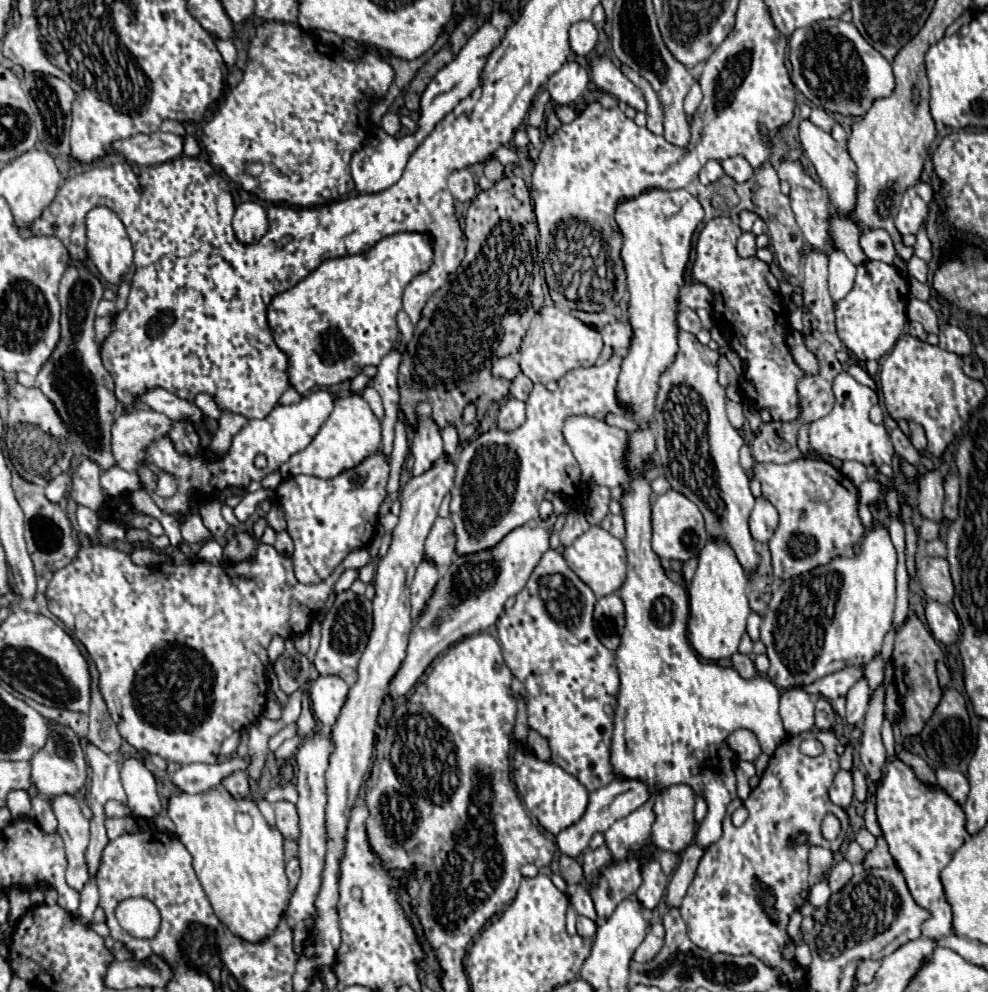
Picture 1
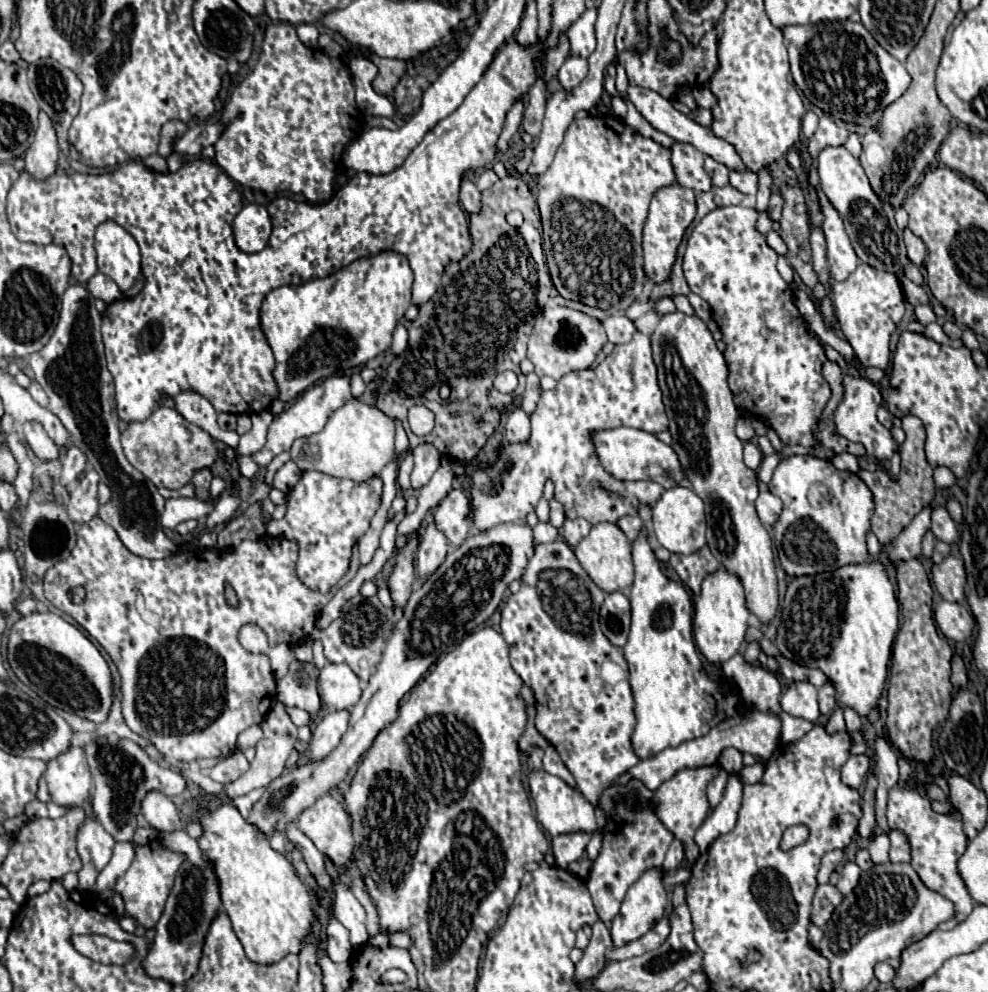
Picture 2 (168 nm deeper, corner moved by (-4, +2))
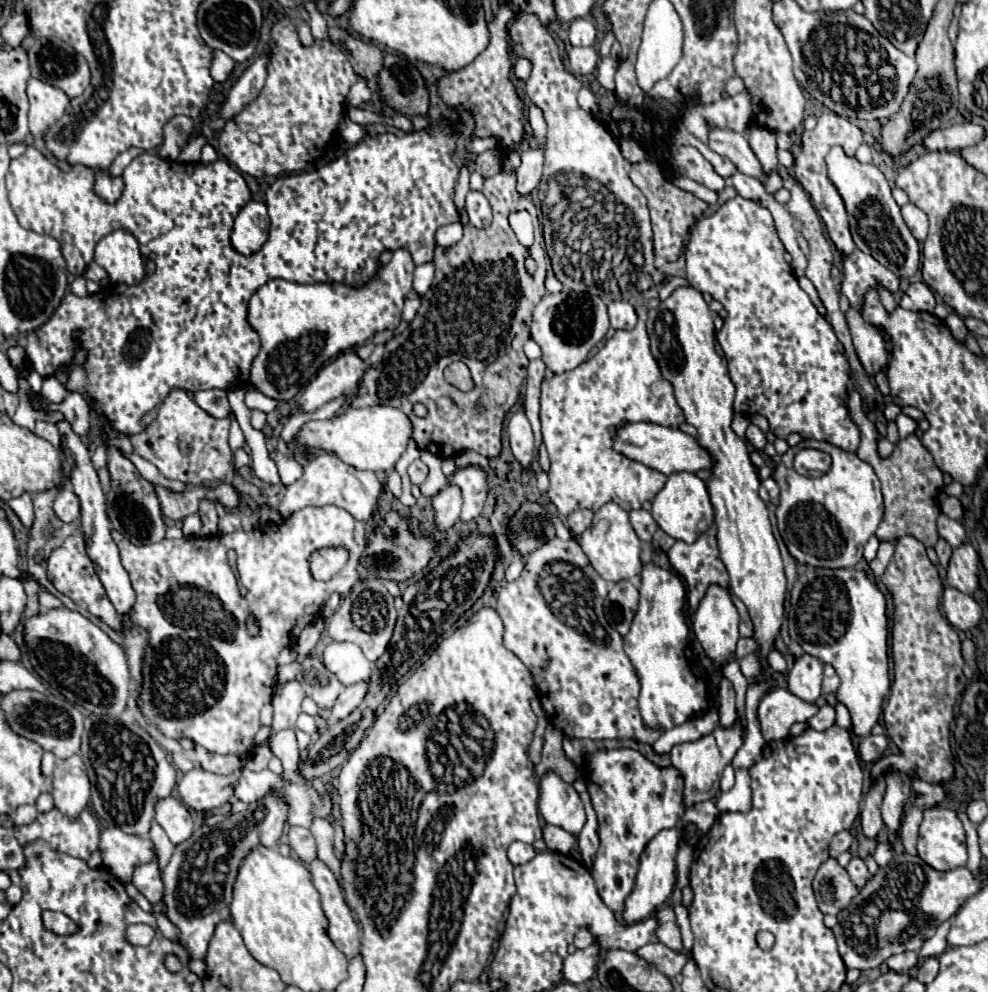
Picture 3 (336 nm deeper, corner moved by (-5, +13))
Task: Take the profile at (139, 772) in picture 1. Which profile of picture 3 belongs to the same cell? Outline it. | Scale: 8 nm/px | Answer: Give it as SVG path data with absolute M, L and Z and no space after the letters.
M173 796L163 798L155 804L155 820L161 824L173 844L183 842L185 838L189 838L189 834L193 834L195 822L189 810Z

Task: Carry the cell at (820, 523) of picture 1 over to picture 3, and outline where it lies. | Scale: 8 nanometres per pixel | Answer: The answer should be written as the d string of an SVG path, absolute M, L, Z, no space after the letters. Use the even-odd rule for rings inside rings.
M803 440L781 456L781 462L773 470L773 478L781 488L777 526L789 554L799 564L809 564L815 568L853 568L863 558L863 546L875 534L883 516L881 484L873 468L867 462L861 462L857 454L837 450L827 442ZM803 448L815 448L829 454L833 460L829 472L821 478L807 478L795 472L793 458ZM831 516L839 528L835 538L831 536Z

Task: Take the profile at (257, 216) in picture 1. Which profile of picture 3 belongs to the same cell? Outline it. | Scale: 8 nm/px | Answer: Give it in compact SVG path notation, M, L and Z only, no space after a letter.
M251 200L235 218L235 226L231 232L231 244L241 254L257 252L269 234L269 214L263 202Z

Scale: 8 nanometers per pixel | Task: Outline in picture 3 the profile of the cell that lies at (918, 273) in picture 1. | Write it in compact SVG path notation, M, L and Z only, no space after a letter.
M905 204L905 206L901 206L901 214L903 214L905 224L909 226L911 234L913 234L919 242L923 242L923 240L927 238L927 230L929 230L929 222L927 222L925 212L919 210L919 208L913 206L913 204Z

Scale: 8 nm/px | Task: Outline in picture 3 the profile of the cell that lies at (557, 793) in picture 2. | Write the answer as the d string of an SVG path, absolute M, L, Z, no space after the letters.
M547 772L539 782L539 812L547 824L579 834L585 826L585 810L579 794L555 772Z

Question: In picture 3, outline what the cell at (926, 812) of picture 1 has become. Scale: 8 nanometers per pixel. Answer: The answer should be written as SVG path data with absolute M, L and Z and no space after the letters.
M933 806L923 812L917 852L923 862L941 872L963 868L967 864L965 830L953 810Z

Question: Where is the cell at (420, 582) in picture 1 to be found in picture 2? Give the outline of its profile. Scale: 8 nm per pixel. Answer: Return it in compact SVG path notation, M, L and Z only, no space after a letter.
M428 523L424 533L422 533L422 539L420 539L420 547L418 547L418 573L420 573L420 581L416 583L422 585L422 581L428 579L428 575L432 575L440 565L442 561L446 559L446 553L448 553L450 545L448 545L448 539L444 537L444 533L440 533L440 529L436 529L436 523Z

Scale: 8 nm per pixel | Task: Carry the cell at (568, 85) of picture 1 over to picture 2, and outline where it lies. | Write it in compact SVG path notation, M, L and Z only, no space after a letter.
M568 55L558 71L558 81L564 89L574 89L588 75L588 61L576 55Z

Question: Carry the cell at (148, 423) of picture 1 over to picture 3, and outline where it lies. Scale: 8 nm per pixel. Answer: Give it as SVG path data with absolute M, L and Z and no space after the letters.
M171 390L167 394L165 402L159 406L157 418L143 432L131 434L129 440L133 444L133 454L153 462L165 478L181 480L187 486L201 486L203 482L221 480L221 478L225 478L233 470L233 454L231 454L231 448L229 448L227 436L229 436L229 418L217 420L217 418L205 414L205 410L201 410L193 402L191 394L187 394L185 390Z

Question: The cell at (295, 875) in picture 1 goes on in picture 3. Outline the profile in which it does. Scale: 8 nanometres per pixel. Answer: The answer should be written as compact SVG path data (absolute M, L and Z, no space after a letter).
M291 828L289 830L289 846L305 864L309 864L317 856L315 838L311 836L311 832L307 828Z

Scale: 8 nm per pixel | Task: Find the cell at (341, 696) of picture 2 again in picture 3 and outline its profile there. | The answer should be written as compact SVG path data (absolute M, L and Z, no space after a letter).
M331 642L323 652L323 664L337 676L343 686L363 682L371 674L371 662L363 656L359 646L351 642Z

